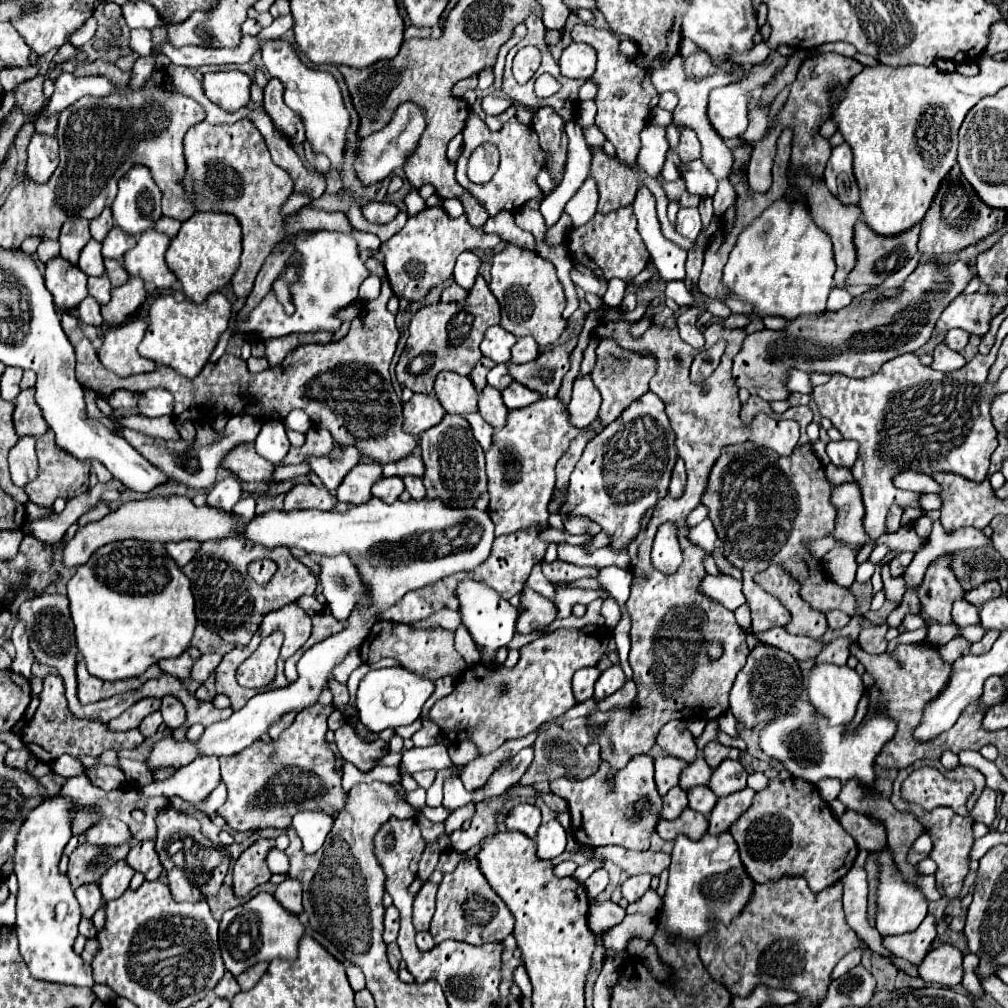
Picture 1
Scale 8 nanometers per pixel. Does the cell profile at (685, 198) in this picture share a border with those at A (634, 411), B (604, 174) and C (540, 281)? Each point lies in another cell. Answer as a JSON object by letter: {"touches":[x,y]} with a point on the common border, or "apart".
{"A":"apart","B":{"touches":[662,189]},"C":"apart"}

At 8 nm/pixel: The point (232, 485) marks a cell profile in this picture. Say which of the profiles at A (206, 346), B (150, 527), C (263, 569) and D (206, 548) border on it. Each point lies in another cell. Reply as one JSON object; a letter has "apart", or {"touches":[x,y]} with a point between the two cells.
{"A":"apart","B":{"touches":[218,509]},"C":"apart","D":"apart"}

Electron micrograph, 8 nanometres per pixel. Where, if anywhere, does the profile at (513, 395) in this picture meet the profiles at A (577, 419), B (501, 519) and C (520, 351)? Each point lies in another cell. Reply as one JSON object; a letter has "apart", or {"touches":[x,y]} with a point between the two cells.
{"A":"apart","B":{"touches":[526,406]},"C":"apart"}

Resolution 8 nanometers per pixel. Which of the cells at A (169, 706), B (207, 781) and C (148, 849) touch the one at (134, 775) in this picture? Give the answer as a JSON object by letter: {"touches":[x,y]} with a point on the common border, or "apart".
{"A":"apart","B":{"touches":[144,785]},"C":"apart"}

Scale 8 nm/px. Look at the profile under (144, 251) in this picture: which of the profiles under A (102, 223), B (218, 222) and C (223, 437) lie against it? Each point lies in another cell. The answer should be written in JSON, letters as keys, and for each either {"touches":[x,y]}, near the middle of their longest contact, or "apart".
{"A":"apart","B":{"touches":[166,263]},"C":"apart"}

